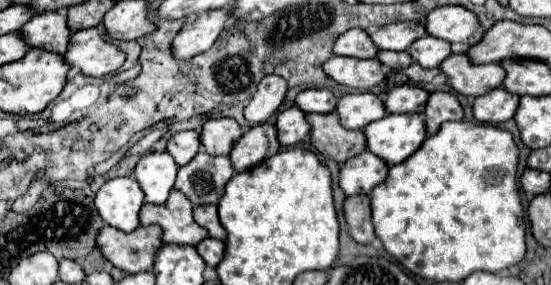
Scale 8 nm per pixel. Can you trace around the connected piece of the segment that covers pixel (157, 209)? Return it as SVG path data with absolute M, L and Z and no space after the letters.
M176 189L162 205L144 203L140 209L140 225L160 225L162 241L176 245L196 245L208 237L208 231L192 219L192 203Z

